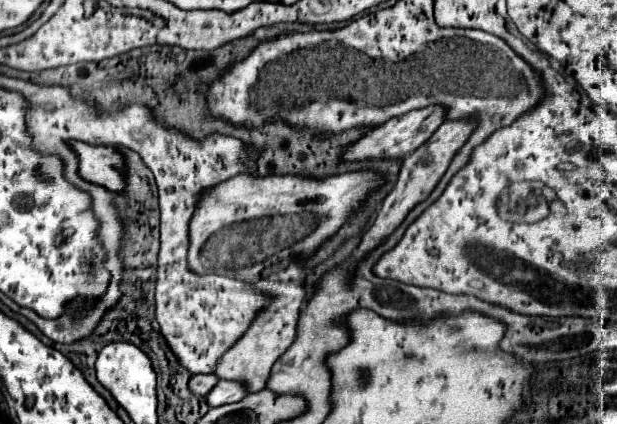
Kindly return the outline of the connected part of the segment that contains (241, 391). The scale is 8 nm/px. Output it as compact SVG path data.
M219 380L215 388L207 394L207 402L211 408L221 406L221 404L231 404L239 402L249 394L249 388L241 380Z

